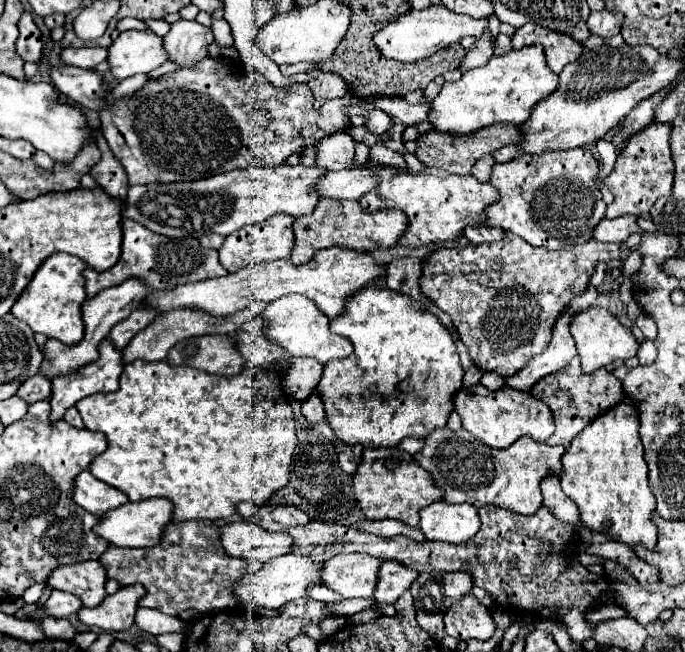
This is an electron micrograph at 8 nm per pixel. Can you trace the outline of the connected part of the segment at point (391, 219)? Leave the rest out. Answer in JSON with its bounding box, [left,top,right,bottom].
[291,200,407,264]

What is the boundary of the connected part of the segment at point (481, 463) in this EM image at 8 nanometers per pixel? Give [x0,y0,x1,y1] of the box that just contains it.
[413,426,565,514]

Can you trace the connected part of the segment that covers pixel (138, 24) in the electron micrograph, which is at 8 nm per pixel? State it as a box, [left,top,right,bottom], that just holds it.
[117,18,149,32]

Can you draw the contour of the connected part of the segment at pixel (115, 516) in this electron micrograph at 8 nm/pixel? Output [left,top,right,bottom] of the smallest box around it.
[93,498,173,548]

